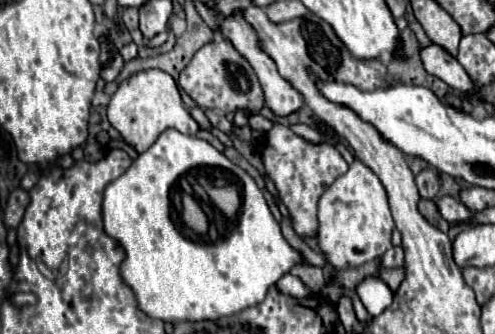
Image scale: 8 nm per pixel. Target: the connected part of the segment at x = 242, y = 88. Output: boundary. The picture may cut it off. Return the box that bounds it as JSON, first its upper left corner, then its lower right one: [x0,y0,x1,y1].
[179,37,265,117]

